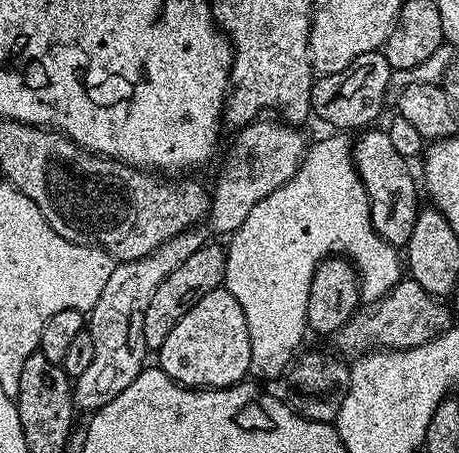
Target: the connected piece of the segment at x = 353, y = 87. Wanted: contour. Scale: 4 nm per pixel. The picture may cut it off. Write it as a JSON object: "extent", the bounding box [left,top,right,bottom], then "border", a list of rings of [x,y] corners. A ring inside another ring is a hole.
{"extent":[309,50,393,130],"border":[[[378,50],[359,54],[359,58],[355,58],[355,62],[347,66],[347,70],[339,70],[339,74],[318,75],[313,82],[313,93],[309,103],[312,115],[318,116],[323,123],[330,124],[333,127],[330,129],[333,130],[368,129],[374,123],[372,120],[387,108],[385,95],[393,70],[384,51]]]}

